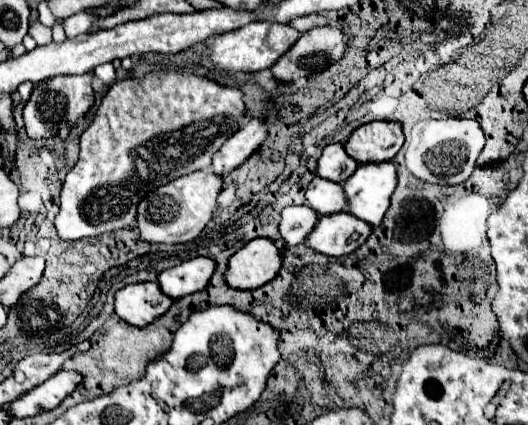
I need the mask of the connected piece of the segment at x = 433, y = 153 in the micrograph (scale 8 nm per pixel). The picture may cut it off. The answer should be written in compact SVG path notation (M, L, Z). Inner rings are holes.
M440 118L422 120L412 128L412 140L406 150L406 168L418 180L438 186L462 184L474 170L476 158L484 148L484 132L476 120Z

